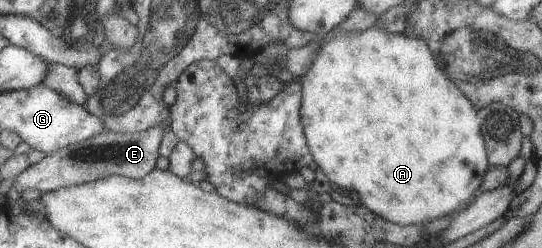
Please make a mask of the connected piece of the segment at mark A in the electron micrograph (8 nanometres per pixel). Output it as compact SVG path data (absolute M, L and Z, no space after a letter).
M374 26L363 32L335 34L333 31L323 36L322 45L314 56L314 63L299 79L302 84L302 103L300 108L301 124L313 160L331 180L335 188L355 189L355 197L361 197L361 204L372 213L379 213L386 221L401 226L428 224L457 211L468 201L481 195L484 177L489 169L486 144L480 129L478 110L473 103L453 84L453 81L437 66L433 53L421 39L403 34L389 34Z

